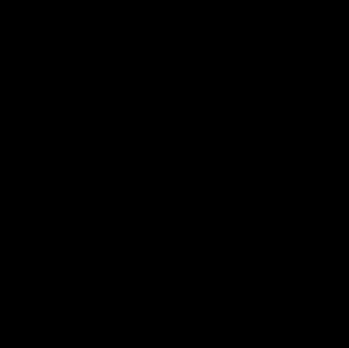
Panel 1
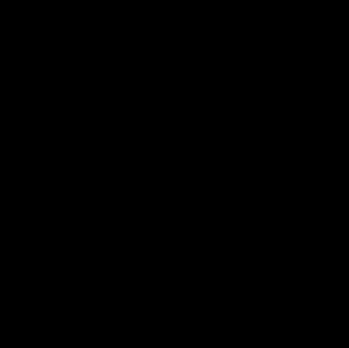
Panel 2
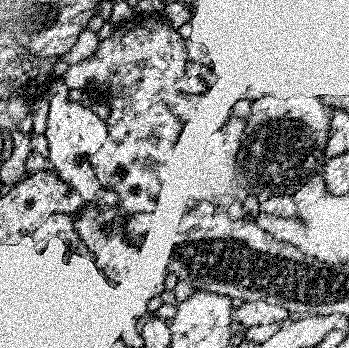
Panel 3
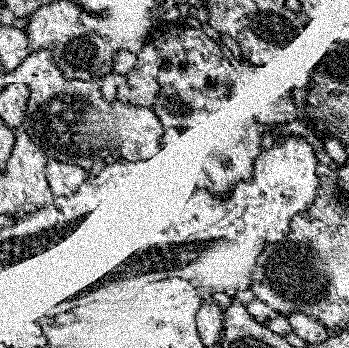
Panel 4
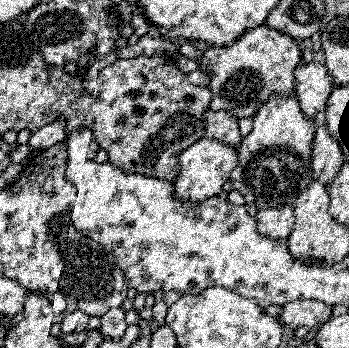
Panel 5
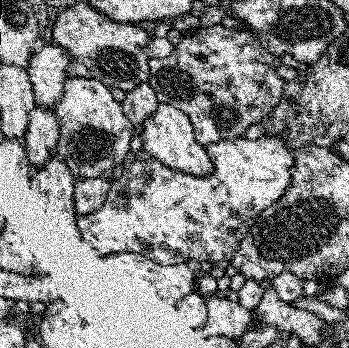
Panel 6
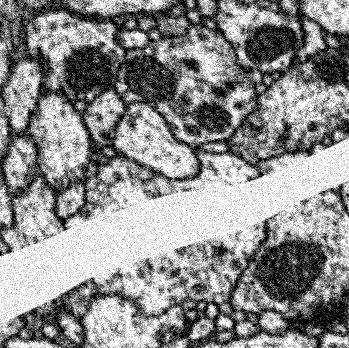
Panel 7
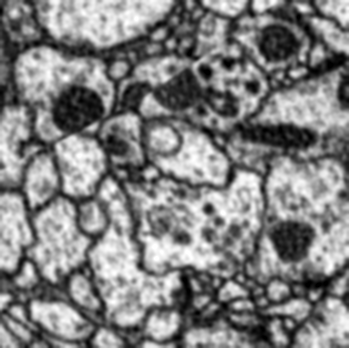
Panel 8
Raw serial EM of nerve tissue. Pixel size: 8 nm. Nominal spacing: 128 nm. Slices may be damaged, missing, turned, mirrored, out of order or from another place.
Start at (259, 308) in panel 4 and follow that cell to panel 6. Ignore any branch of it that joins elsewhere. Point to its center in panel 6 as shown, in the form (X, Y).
(249, 297)

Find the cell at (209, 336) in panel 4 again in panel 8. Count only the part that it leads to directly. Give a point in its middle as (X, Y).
(163, 325)

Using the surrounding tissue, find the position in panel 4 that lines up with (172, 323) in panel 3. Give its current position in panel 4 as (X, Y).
(198, 302)

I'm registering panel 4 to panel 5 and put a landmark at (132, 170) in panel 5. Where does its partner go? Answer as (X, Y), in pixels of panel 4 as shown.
(240, 166)

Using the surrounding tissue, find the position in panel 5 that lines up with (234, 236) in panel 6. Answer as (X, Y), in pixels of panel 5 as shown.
(128, 269)

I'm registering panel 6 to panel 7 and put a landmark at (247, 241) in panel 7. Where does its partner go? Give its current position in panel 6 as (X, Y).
(255, 200)

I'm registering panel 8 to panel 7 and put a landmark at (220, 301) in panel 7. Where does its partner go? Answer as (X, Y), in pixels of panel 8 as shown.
(227, 271)

